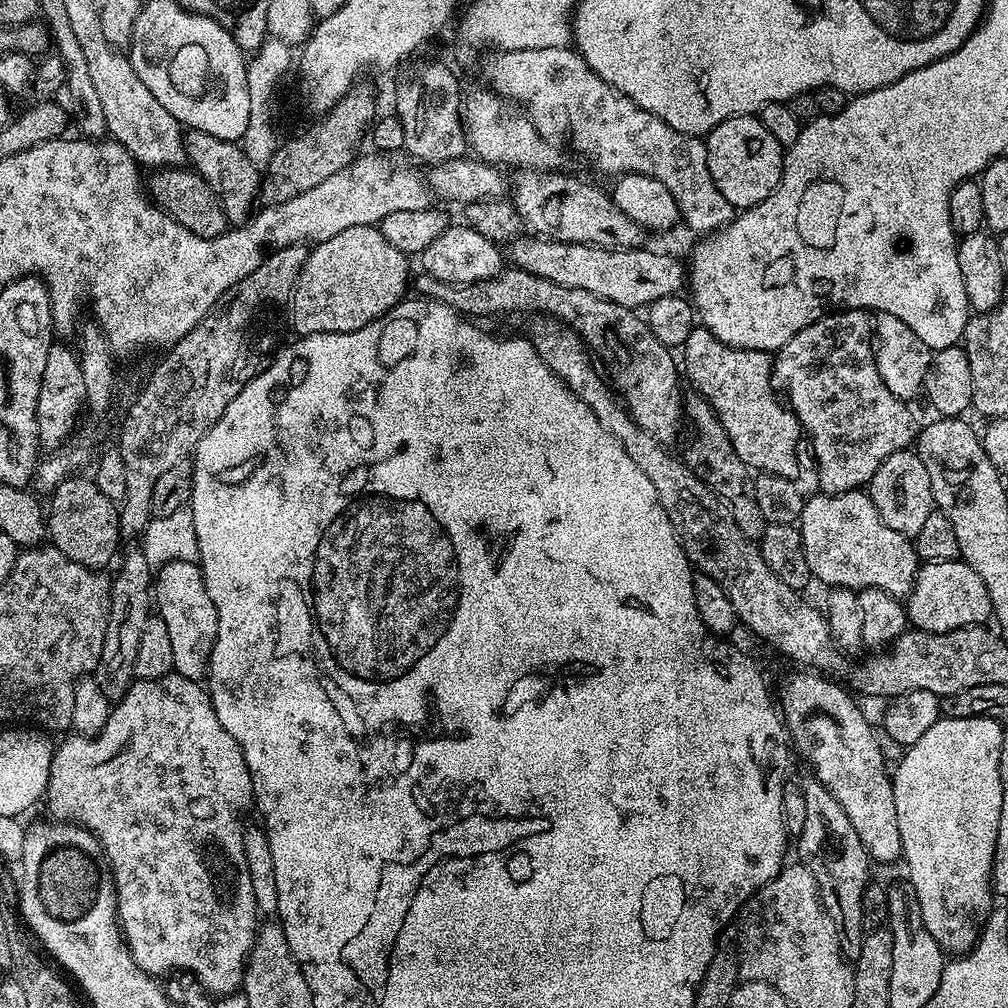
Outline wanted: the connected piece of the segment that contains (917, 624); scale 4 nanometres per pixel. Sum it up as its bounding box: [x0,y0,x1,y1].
[906,560,992,632]

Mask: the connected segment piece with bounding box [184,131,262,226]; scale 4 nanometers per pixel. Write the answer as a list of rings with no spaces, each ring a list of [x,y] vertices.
[[[189,131],[184,136],[184,154],[187,163],[207,182],[210,190],[214,190],[229,225],[245,223],[257,207],[262,172],[246,158],[243,147],[231,140],[214,138],[214,134]]]

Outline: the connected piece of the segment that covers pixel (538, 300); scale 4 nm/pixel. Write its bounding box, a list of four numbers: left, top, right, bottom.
[414,266,685,445]

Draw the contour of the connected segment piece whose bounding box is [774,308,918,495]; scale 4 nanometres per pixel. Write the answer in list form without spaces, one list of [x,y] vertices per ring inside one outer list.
[[[846,308],[828,313],[827,316],[818,318],[818,322],[814,322],[810,326],[806,326],[802,330],[798,330],[798,334],[794,334],[794,338],[790,338],[790,342],[786,342],[774,356],[774,376],[777,381],[784,383],[784,388],[788,391],[787,403],[790,405],[796,417],[800,419],[801,429],[805,432],[812,444],[812,456],[814,460],[822,460],[822,472],[816,476],[817,487],[824,493],[830,488],[830,495],[846,492],[846,486],[852,488],[852,484],[857,488],[867,485],[873,474],[878,470],[878,466],[896,452],[903,452],[909,449],[917,439],[918,423],[913,412],[910,410],[911,405],[902,399],[898,399],[894,394],[890,393],[885,383],[882,382],[881,375],[876,372],[876,354],[874,351],[874,320],[871,315],[863,308]]]

